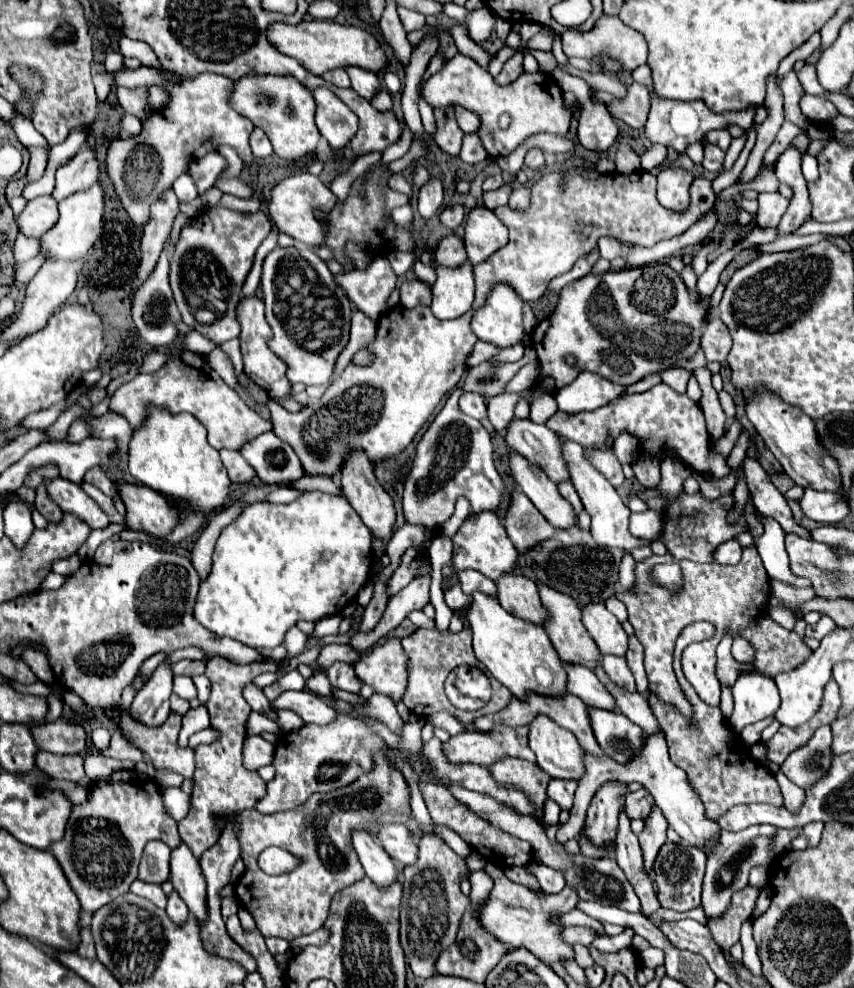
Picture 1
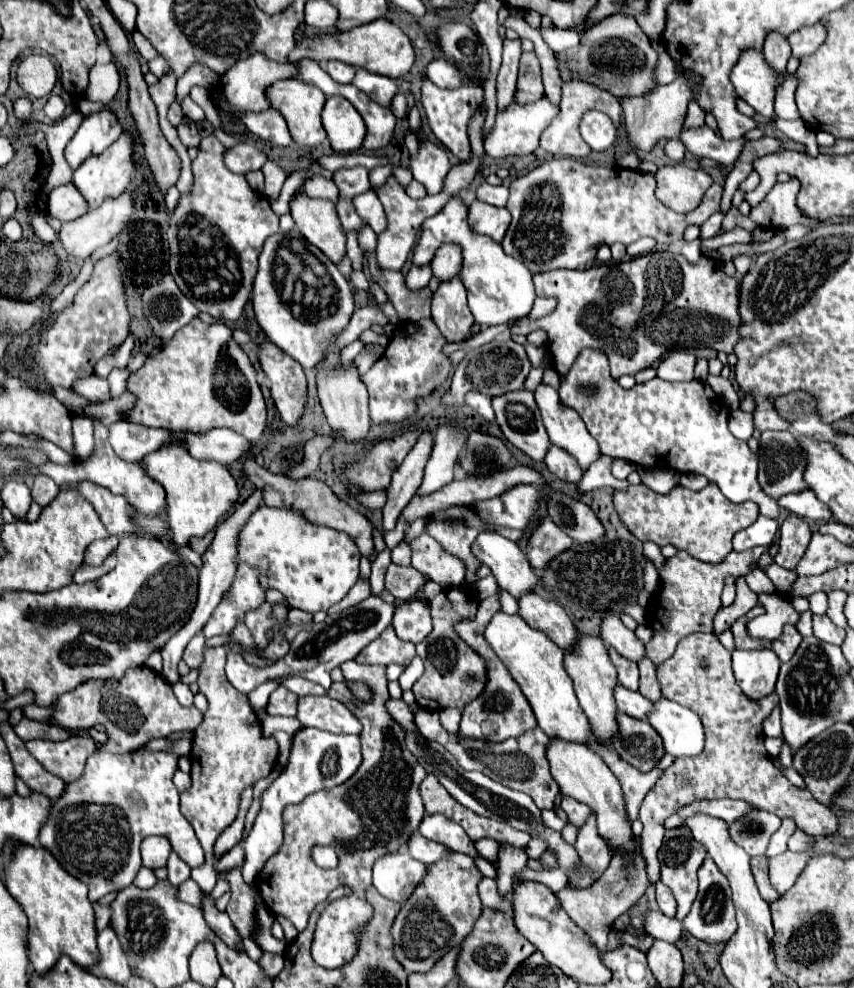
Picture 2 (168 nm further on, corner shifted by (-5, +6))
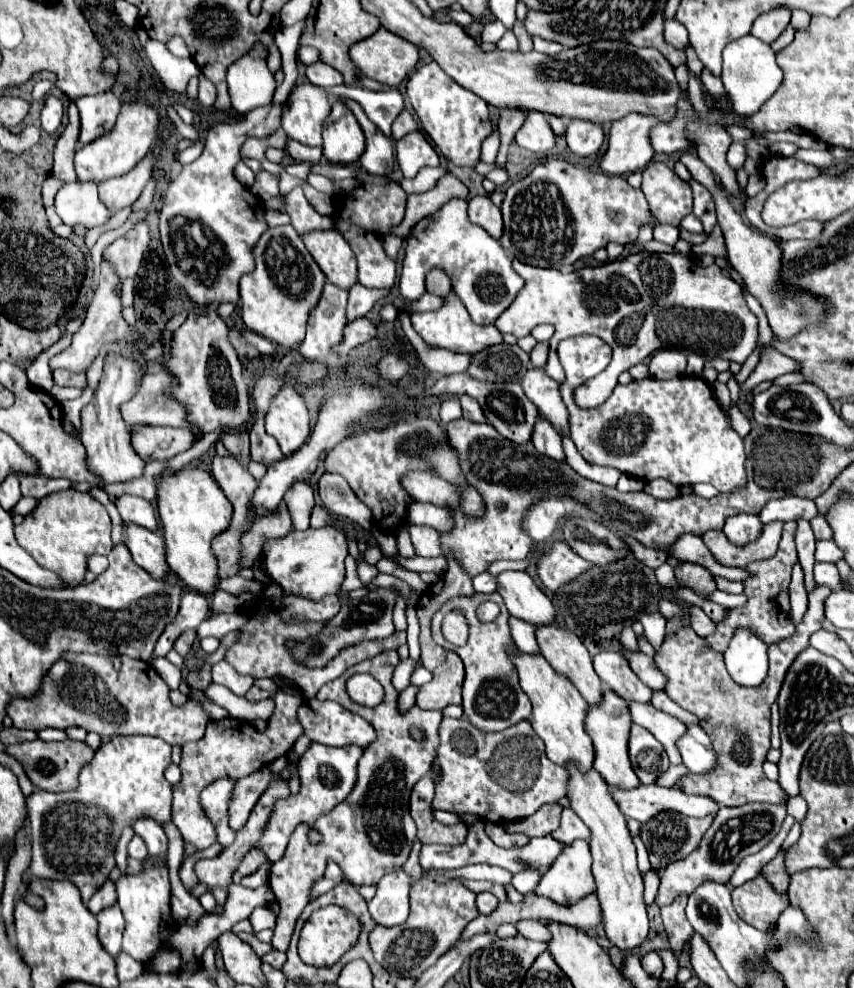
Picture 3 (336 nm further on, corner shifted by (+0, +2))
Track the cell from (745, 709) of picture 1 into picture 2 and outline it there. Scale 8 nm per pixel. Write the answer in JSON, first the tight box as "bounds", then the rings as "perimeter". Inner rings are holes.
{"bounds":[733,650,779,702],"perimeter":[[[735,650],[733,652],[733,672],[739,688],[757,702],[767,694],[775,692],[775,682],[779,674],[779,658],[771,650]]]}

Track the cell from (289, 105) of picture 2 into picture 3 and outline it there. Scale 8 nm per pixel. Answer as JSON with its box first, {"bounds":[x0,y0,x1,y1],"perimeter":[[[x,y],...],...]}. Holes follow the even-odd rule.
{"bounds":[282,84,330,146],"perimeter":[[[300,84],[294,86],[292,96],[288,98],[288,102],[284,104],[284,114],[282,114],[282,128],[288,134],[290,140],[302,142],[306,146],[322,146],[322,124],[330,114],[330,102],[328,102],[328,94],[314,86],[314,84]]]}

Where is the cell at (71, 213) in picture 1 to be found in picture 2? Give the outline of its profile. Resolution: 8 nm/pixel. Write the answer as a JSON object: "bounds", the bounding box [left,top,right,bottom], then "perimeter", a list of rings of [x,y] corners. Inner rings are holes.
{"bounds":[73,134,133,210],"perimeter":[[[121,134],[119,140],[115,140],[103,154],[99,156],[91,156],[83,162],[83,166],[79,166],[73,172],[73,184],[81,190],[89,210],[99,208],[103,204],[103,200],[107,198],[117,198],[119,194],[123,194],[129,184],[131,184],[131,174],[133,174],[133,160],[131,160],[131,138],[127,134]]]}

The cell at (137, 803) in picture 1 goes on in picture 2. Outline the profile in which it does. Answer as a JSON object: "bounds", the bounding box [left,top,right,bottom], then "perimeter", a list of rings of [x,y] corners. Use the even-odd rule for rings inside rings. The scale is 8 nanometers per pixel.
{"bounds":[39,750,203,902],"perimeter":[[[135,750],[127,754],[95,752],[87,760],[85,772],[79,780],[71,782],[65,794],[53,804],[49,822],[41,828],[39,842],[51,850],[51,854],[61,862],[61,866],[81,882],[89,886],[89,900],[97,902],[109,892],[121,892],[131,886],[139,868],[141,854],[139,846],[143,838],[159,834],[171,840],[175,854],[191,868],[203,864],[203,848],[193,832],[193,826],[179,812],[179,792],[173,784],[173,774],[177,770],[177,756],[169,752],[147,752]]]}

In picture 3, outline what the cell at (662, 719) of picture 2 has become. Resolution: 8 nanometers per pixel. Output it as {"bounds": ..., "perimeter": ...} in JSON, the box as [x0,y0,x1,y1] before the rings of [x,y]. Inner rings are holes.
{"bounds":[678,726,718,774],"perimeter":[[[688,726],[688,732],[678,742],[684,764],[692,774],[708,774],[718,764],[708,734],[698,726]]]}

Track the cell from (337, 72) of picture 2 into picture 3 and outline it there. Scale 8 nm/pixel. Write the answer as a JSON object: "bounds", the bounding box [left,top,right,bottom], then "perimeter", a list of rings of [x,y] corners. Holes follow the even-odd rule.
{"bounds":[306,62,344,88],"perimeter":[[[324,62],[310,64],[306,68],[306,78],[308,78],[308,82],[312,82],[314,86],[320,86],[320,88],[332,88],[336,84],[342,84],[342,80],[344,80],[336,68],[332,68]]]}

